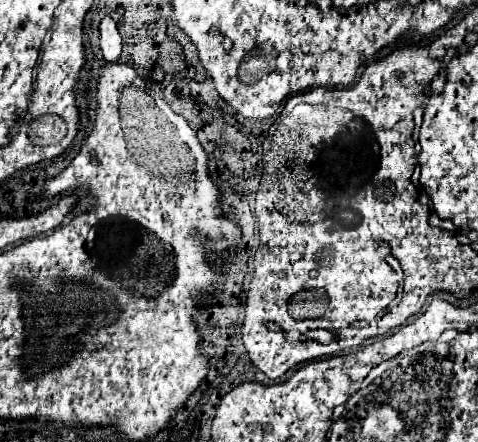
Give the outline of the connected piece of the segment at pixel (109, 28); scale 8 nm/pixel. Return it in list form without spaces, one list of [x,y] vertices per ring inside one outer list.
[[[105,16],[99,24],[99,46],[101,46],[101,52],[103,52],[103,58],[107,62],[113,62],[113,60],[119,60],[119,54],[121,54],[121,36],[119,36],[119,30],[115,26],[115,22]]]

